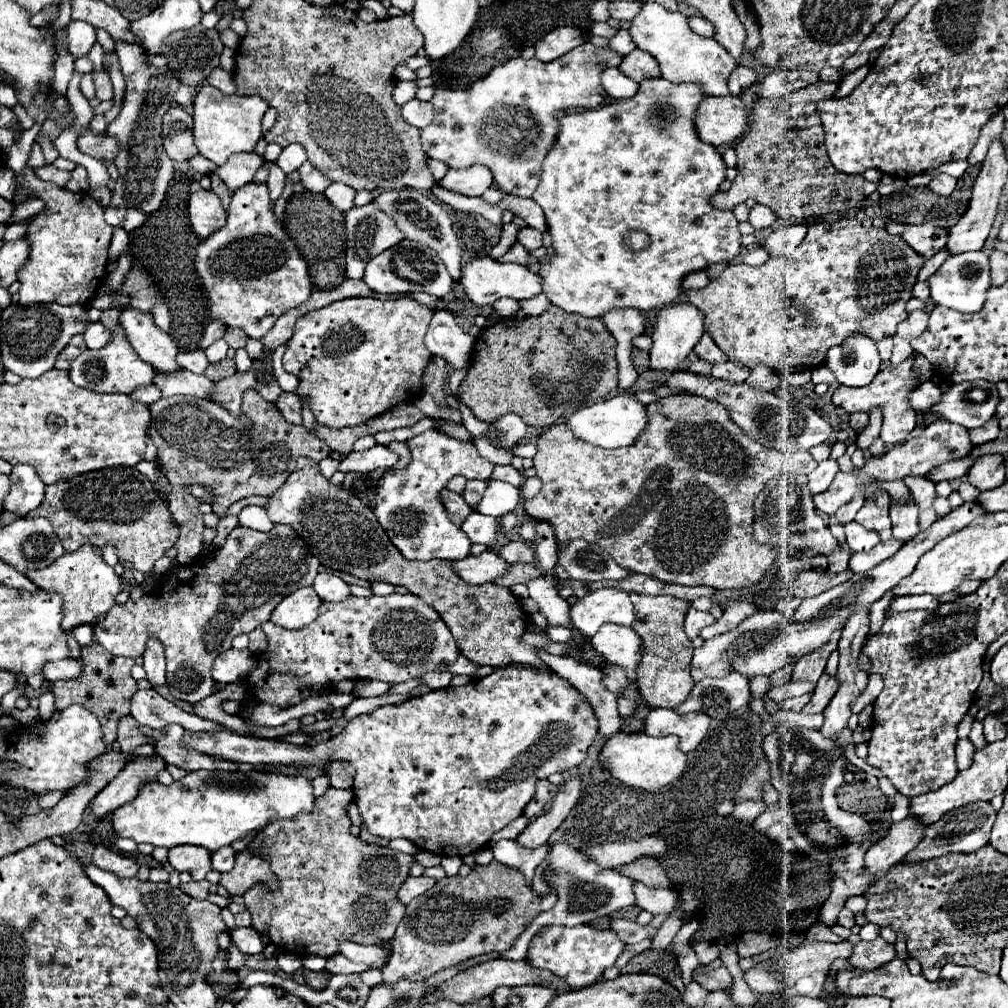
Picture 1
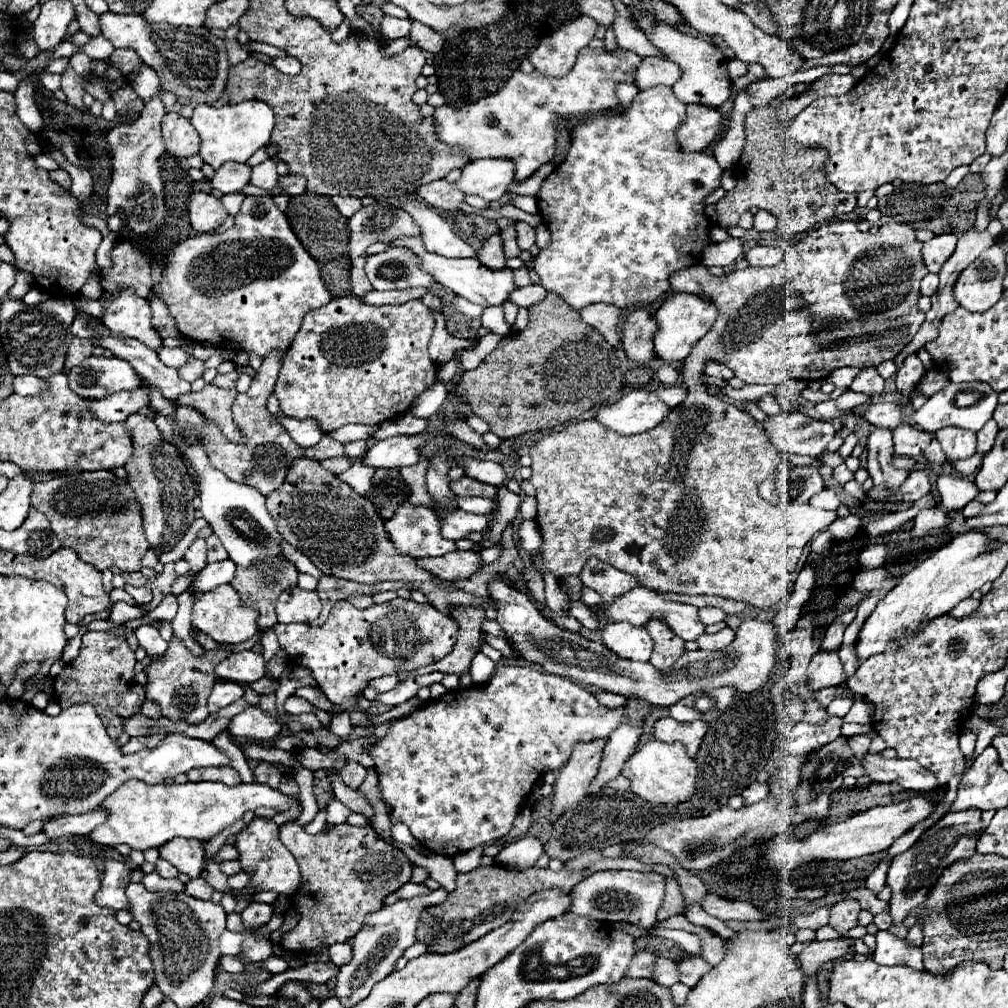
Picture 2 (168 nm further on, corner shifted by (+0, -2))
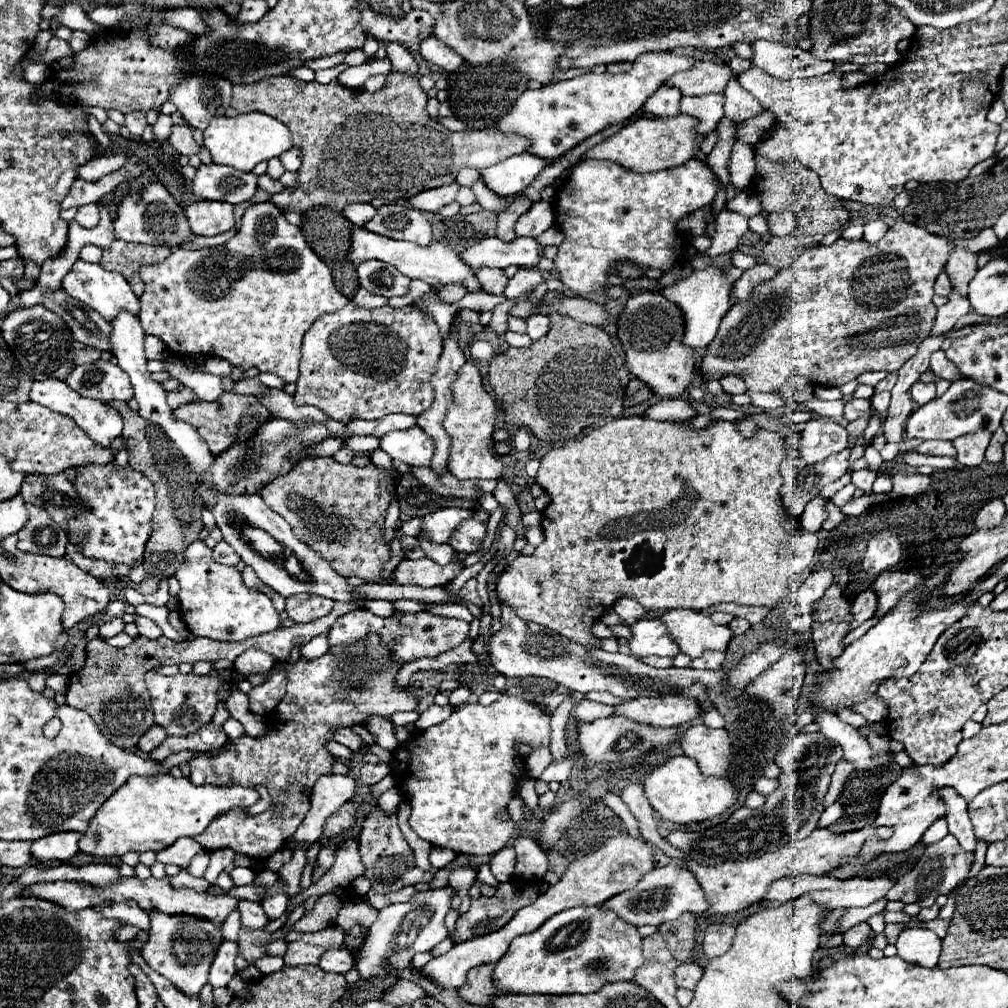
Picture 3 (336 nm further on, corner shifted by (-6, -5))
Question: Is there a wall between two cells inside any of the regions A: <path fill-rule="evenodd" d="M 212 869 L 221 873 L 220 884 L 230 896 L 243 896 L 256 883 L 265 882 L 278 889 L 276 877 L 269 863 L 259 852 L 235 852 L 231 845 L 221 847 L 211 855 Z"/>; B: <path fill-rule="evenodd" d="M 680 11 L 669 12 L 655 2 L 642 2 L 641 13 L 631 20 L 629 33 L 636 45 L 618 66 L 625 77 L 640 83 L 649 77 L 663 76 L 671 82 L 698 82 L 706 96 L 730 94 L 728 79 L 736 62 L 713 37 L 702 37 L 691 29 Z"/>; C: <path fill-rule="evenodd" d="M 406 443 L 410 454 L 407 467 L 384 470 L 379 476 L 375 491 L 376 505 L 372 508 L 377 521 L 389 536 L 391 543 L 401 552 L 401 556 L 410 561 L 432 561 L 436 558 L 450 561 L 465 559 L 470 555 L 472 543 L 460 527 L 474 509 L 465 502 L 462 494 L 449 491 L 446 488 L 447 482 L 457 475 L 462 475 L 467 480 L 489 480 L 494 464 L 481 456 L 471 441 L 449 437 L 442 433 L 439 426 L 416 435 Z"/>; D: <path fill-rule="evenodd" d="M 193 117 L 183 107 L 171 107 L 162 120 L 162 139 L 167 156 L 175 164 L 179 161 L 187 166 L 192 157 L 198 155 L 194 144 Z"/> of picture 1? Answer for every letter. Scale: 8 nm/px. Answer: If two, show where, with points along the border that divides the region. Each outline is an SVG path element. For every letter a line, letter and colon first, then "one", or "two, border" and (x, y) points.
A: two, border (236, 852), (232, 868), (221, 873)
B: two, border (636, 48), (645, 50), (654, 58), (662, 75)
C: two, border (445, 487), (440, 493), (440, 499), (448, 518), (459, 528)
D: one

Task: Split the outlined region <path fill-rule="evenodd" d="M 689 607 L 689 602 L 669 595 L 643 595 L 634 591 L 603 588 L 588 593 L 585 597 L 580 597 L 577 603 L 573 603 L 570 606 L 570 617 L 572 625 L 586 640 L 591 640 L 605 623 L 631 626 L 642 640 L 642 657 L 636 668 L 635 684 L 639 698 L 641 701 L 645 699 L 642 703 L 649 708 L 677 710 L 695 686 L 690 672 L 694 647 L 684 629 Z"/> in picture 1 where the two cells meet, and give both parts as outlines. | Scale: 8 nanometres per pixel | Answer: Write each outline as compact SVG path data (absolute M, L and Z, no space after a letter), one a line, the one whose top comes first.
M603 588L573 603L570 606L570 617L578 632L586 640L591 640L605 623L631 626L635 615L630 592Z
M634 591L630 592L630 598L635 615L631 629L642 640L642 657L636 668L635 684L639 698L645 699L642 703L649 708L677 710L695 686L690 672L694 647L684 629L690 603L669 595L643 595Z

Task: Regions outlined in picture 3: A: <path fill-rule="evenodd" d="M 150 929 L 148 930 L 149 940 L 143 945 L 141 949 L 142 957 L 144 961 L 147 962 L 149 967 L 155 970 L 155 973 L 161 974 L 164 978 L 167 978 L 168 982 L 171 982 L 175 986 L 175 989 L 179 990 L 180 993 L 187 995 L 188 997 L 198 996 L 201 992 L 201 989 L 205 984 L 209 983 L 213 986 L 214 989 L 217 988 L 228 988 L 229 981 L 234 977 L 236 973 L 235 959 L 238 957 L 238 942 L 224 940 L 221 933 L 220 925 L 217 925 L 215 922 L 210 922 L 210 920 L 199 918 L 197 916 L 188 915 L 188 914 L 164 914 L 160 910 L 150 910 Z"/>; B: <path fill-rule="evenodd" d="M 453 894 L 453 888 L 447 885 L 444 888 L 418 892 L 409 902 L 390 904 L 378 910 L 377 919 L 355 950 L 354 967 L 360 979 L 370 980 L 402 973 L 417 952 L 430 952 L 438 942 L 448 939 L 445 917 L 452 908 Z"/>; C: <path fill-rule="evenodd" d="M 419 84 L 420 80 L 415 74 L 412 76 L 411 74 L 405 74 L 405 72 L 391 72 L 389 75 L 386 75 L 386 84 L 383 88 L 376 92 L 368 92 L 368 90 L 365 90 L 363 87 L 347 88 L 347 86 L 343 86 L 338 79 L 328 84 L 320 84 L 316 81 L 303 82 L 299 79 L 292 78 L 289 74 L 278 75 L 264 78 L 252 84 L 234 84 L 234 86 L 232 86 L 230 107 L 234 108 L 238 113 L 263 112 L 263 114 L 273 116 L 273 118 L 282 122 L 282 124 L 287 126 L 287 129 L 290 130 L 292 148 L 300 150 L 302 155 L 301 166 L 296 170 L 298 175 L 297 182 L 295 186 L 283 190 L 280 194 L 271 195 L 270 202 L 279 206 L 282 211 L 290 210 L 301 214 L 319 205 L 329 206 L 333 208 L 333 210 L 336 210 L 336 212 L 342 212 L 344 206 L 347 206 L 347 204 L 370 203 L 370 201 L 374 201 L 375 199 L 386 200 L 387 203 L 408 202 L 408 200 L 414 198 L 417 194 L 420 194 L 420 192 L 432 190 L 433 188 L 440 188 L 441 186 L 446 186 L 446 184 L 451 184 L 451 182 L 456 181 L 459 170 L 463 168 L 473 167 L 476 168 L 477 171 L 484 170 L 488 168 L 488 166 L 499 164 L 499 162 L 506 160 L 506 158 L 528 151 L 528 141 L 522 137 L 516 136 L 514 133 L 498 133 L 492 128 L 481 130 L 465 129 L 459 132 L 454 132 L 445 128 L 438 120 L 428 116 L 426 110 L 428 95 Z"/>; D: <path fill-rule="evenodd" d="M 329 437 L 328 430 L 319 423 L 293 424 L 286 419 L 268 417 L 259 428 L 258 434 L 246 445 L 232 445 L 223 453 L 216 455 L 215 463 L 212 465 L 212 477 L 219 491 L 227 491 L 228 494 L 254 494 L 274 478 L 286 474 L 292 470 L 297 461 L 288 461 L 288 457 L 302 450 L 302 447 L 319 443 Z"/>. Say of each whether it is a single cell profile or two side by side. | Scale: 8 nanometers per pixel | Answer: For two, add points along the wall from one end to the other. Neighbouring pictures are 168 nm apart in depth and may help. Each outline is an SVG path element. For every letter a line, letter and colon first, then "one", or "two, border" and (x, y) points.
A: two, border (224, 940), (218, 946), (210, 964), (207, 977), (208, 982)
B: one
C: one
D: one

